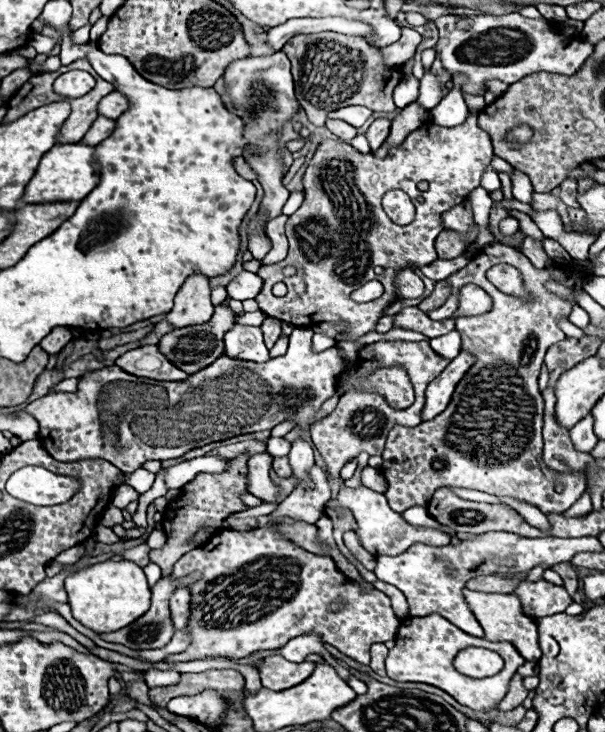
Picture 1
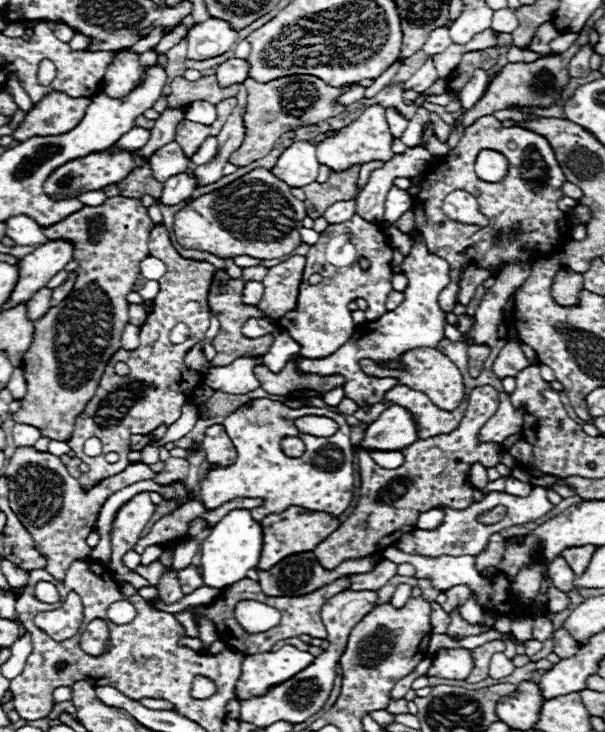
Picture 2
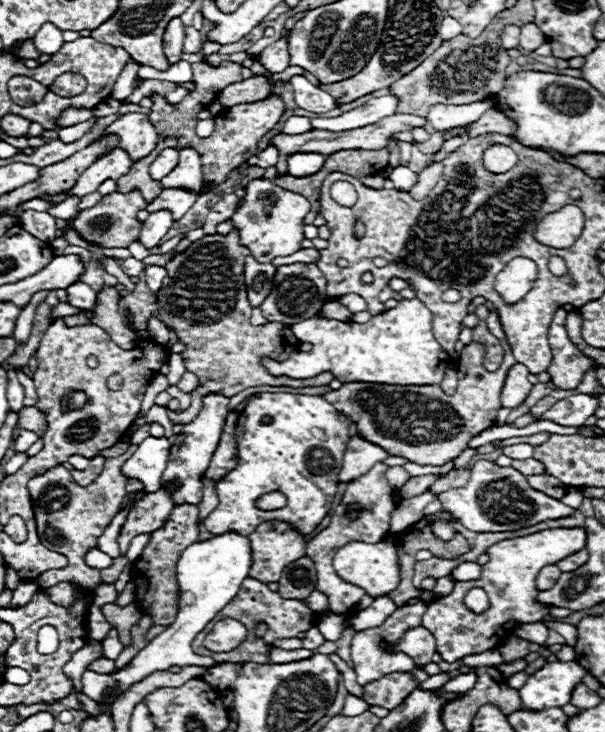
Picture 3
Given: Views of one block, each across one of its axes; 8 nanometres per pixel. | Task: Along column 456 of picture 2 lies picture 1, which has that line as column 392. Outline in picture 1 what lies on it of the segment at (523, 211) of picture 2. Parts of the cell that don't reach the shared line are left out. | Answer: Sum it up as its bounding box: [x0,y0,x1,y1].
[256,110,492,340]

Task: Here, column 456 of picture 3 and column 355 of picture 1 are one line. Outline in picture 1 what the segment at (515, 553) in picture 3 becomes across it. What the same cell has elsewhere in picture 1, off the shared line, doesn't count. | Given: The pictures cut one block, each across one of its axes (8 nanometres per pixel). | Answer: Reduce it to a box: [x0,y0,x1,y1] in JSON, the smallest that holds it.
[166,528,400,664]

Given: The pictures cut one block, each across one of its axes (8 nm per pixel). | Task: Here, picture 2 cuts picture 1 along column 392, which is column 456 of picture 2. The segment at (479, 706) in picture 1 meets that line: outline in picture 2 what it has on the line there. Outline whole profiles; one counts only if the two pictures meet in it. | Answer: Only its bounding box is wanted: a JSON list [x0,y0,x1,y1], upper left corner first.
[428,648,474,680]

